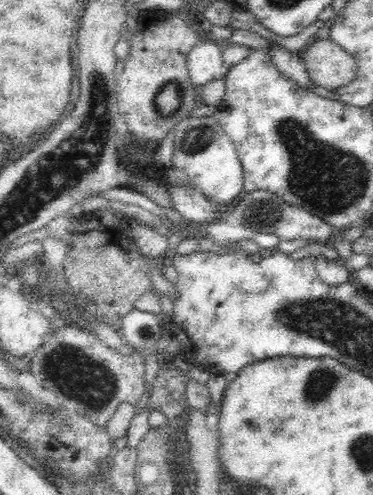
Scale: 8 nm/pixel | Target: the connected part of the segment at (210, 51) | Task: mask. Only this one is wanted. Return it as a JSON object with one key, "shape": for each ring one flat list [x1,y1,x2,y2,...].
{"shape":[[213,38,199,43,188,53,188,74,190,82,197,87,214,80,224,80,231,66,224,62,223,43]]}

